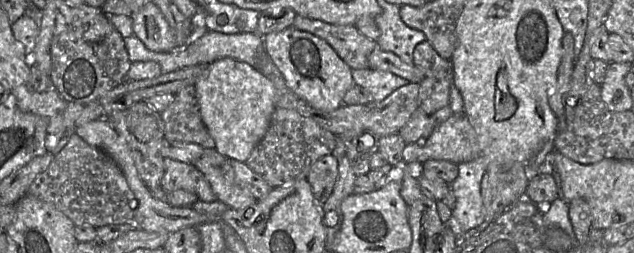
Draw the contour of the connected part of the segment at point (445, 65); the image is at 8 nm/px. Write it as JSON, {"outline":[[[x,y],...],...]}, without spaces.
{"outline":[[[427,41],[419,43],[413,53],[414,65],[424,74],[424,79],[419,83],[418,108],[426,114],[433,114],[450,104],[450,91],[454,79],[451,60],[443,59]]]}

